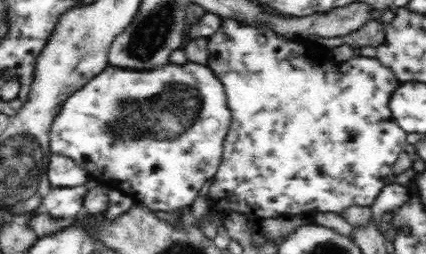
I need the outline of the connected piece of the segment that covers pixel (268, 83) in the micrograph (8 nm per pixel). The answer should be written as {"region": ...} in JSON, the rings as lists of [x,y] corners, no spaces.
{"region":[[[220,17],[220,26],[217,33],[211,35],[207,41],[207,63],[206,66],[213,70],[214,76],[223,84],[226,102],[230,109],[231,121],[223,140],[223,149],[217,171],[211,178],[209,191],[205,193],[209,213],[218,216],[229,213],[240,213],[244,215],[253,230],[254,225],[261,221],[277,219],[277,217],[293,217],[293,215],[305,215],[305,213],[335,213],[341,214],[353,205],[371,208],[375,199],[381,195],[383,187],[387,185],[387,175],[393,173],[393,165],[401,151],[409,151],[409,145],[405,137],[407,132],[401,128],[399,122],[393,117],[390,108],[390,99],[402,82],[397,79],[394,71],[388,65],[383,64],[379,58],[351,57],[343,63],[328,62],[321,58],[321,48],[309,48],[302,46],[299,40],[293,41],[284,37],[273,29],[269,21],[247,22],[240,18]]]}

